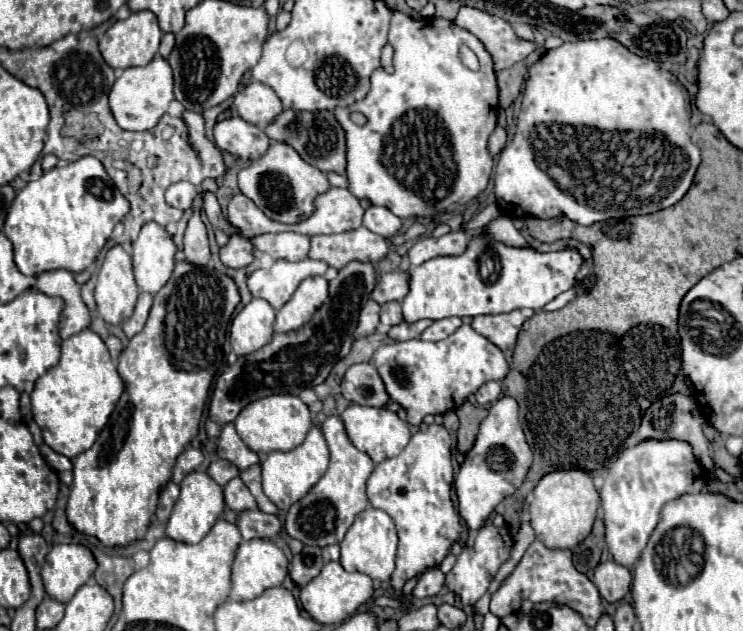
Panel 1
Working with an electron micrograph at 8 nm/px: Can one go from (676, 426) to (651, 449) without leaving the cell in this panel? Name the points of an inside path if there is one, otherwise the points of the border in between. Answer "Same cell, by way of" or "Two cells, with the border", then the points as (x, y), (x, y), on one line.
Two cells, with the border (635, 442), (646, 439), (684, 440), (691, 445), (693, 454), (701, 463), (701, 466), (710, 473)

